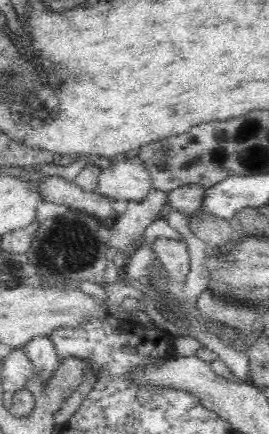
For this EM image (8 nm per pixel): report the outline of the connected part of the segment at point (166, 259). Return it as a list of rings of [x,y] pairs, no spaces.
[[[177,235],[157,239],[155,252],[162,267],[169,271],[171,279],[184,285],[190,272],[190,256],[186,241]]]

